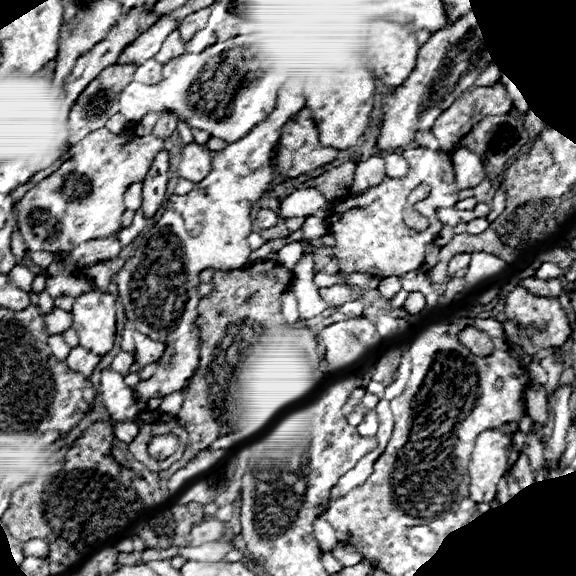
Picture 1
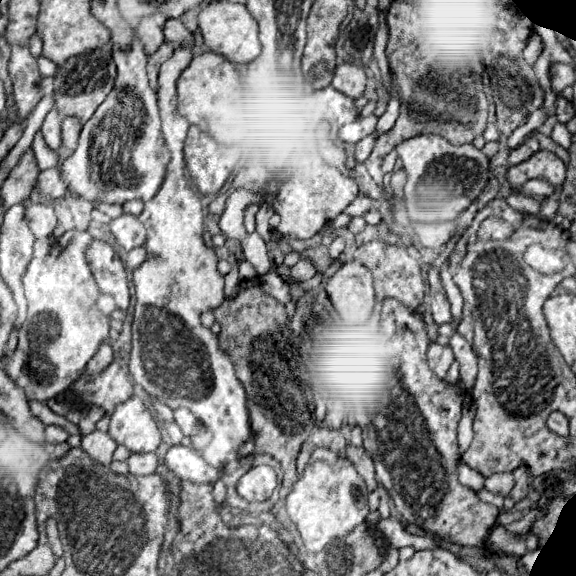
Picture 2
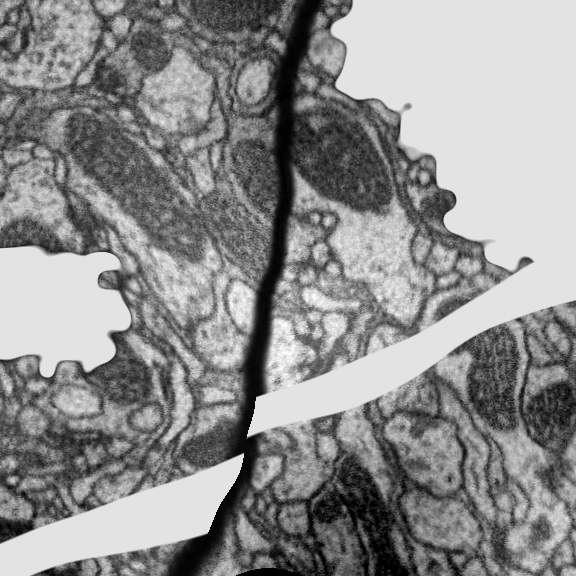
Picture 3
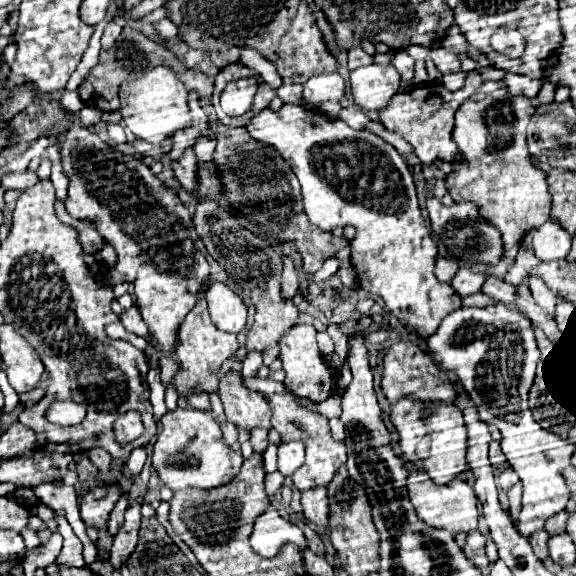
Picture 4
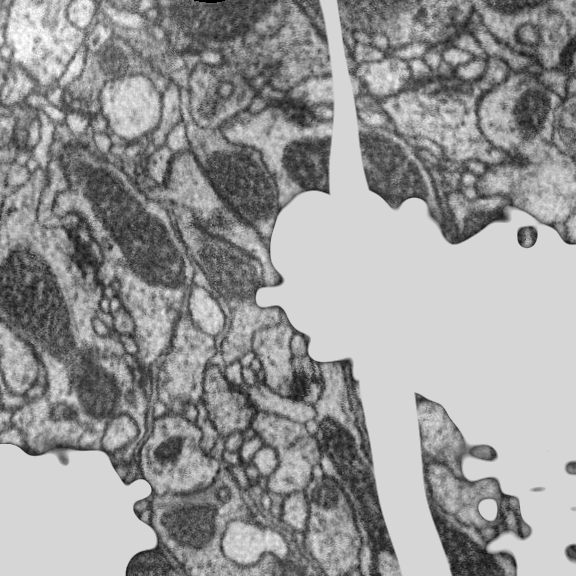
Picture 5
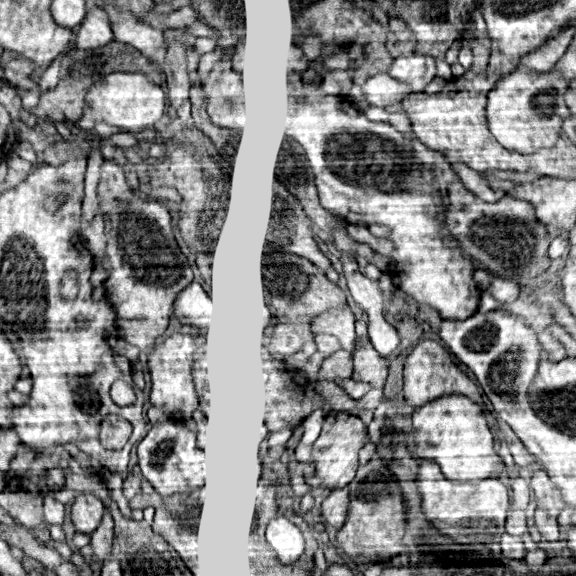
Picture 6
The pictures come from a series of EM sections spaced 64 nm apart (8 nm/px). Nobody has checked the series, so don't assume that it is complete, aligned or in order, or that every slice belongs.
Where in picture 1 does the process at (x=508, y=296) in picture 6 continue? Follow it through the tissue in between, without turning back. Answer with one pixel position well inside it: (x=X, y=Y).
(x=196, y=162)

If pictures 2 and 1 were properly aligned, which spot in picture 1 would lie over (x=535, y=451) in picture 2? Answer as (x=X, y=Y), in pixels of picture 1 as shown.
(x=389, y=551)

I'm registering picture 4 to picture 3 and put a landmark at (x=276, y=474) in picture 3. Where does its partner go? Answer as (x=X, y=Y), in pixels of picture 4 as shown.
(x=299, y=462)

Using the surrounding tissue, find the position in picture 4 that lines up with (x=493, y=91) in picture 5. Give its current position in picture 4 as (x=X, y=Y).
(x=471, y=96)

